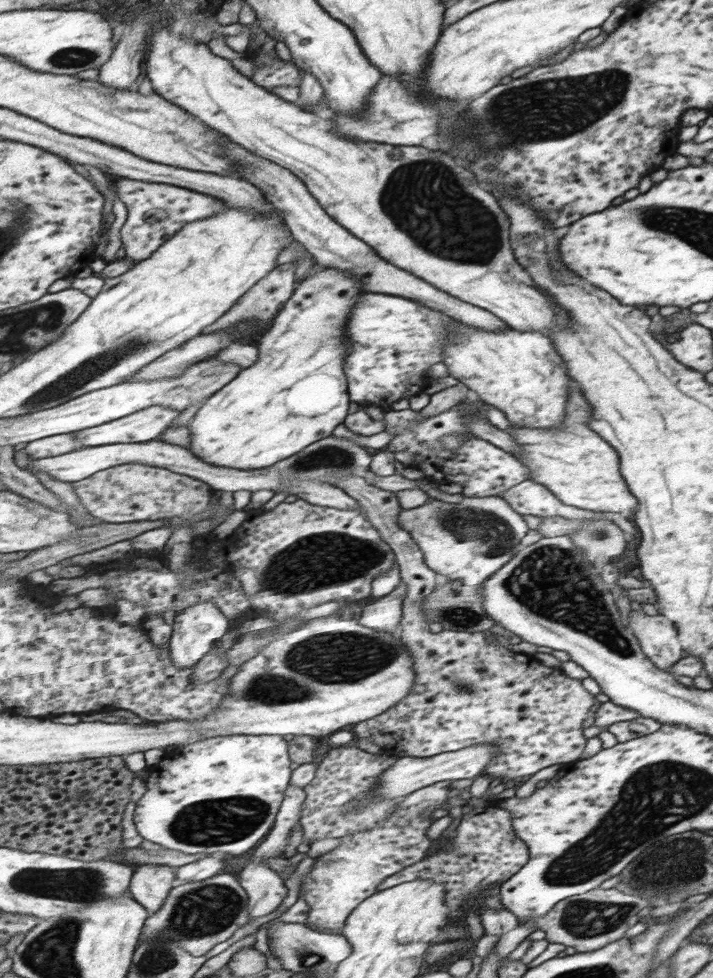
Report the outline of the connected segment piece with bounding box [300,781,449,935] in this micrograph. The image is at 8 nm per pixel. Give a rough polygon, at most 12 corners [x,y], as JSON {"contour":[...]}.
{"contour":[[447,781],[312,855],[307,920],[341,935],[387,878],[425,859]]}

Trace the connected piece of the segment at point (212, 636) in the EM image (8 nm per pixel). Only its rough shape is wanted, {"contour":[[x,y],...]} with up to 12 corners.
{"contour":[[212,602],[174,618],[172,661],[195,667],[231,628]]}

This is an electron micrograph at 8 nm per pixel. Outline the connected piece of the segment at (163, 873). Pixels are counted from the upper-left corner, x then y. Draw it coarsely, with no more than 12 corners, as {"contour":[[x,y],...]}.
{"contour":[[139,865],[130,894],[156,913],[176,888],[179,868]]}

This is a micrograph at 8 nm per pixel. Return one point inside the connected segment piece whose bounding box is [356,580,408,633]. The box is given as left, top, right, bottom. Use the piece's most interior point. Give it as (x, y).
(385, 616)

